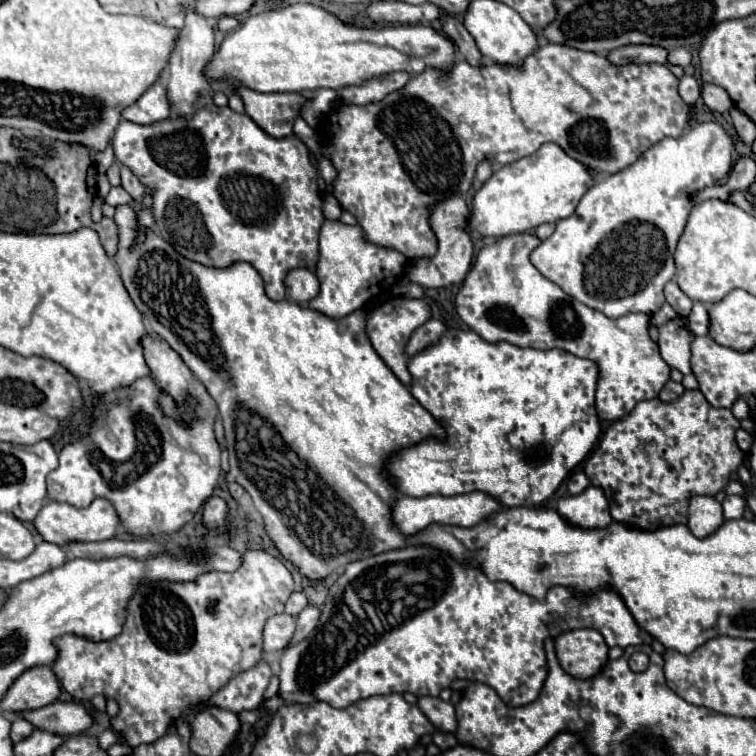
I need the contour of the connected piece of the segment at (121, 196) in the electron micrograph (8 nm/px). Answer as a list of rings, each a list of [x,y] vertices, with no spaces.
[[[117,186],[117,188],[111,188],[111,192],[107,194],[105,202],[111,204],[111,206],[121,206],[121,204],[131,204],[133,198],[129,196],[129,192],[123,186]]]

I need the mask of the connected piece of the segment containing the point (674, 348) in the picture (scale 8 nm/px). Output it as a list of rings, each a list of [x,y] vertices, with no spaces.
[[[673,318],[659,326],[661,358],[681,374],[691,374],[691,334],[681,318]]]

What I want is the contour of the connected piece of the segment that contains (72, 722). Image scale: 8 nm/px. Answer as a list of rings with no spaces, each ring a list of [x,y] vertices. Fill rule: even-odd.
[[[53,702],[37,710],[15,712],[15,716],[25,718],[39,730],[61,734],[61,736],[79,734],[91,726],[91,716],[81,704],[75,702]]]

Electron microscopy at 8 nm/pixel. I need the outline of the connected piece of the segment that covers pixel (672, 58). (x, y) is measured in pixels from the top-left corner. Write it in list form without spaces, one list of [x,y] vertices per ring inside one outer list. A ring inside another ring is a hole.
[[[681,48],[681,50],[669,50],[669,62],[671,64],[679,64],[679,66],[685,68],[691,62],[691,54],[685,48]]]

